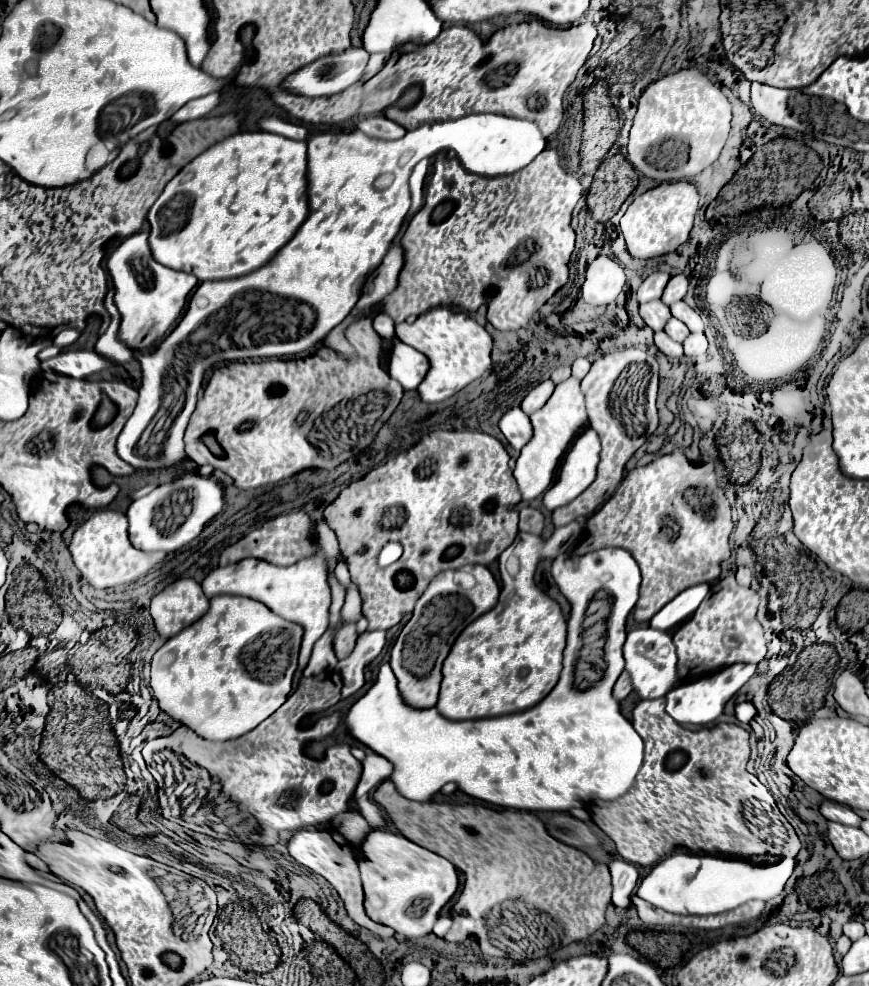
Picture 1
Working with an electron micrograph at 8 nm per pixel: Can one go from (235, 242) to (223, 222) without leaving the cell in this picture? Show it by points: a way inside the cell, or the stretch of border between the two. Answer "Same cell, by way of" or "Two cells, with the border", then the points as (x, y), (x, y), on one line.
Same cell, by way of (228, 244), (215, 233)

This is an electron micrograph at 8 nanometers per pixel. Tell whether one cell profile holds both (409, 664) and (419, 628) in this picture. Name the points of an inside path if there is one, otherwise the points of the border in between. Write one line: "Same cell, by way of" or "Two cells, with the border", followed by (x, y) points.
Same cell, by way of (423, 647)

